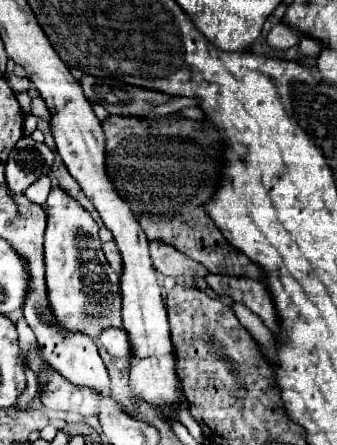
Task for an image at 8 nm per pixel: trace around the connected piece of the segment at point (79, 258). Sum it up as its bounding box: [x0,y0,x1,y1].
[45,185,121,333]

